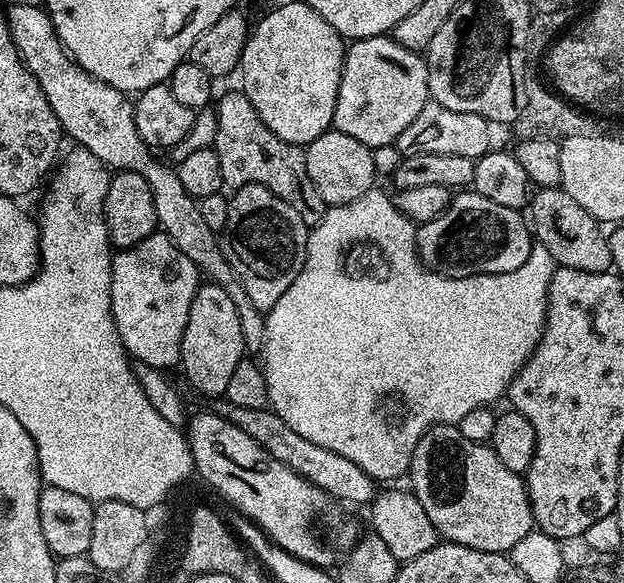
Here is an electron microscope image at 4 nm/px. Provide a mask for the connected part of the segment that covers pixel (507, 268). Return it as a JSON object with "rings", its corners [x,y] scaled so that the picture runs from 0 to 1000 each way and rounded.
{"rings":[[[737,324],[726,333],[723,348],[696,379],[671,384],[667,393],[667,432],[673,448],[713,479],[745,479],[755,472],[803,472],[824,468],[843,455],[856,422],[853,391],[845,374],[811,352],[779,345],[760,324]]]}

